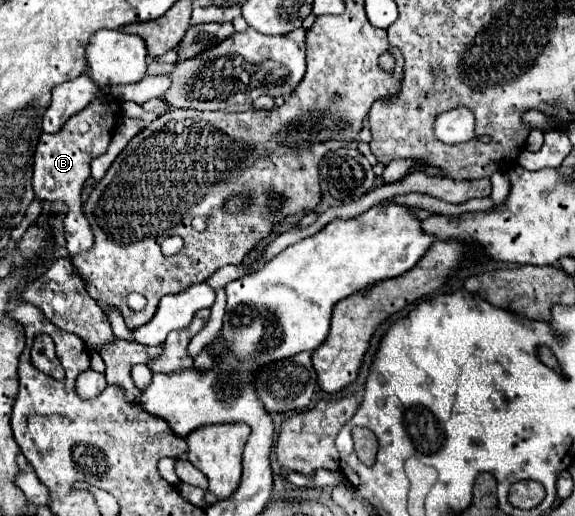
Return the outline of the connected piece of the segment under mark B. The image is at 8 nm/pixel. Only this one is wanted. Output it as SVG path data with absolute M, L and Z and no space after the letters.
M110 95L96 97L82 113L76 113L70 117L70 121L64 125L64 129L56 135L42 133L36 155L34 155L34 175L32 175L32 187L34 193L44 201L64 201L68 205L68 215L64 219L64 235L66 235L66 249L70 255L88 251L94 243L92 229L82 213L82 201L80 191L86 179L90 177L90 161L102 153L106 153L110 139L114 135L114 127L118 123L120 103L112 99Z

